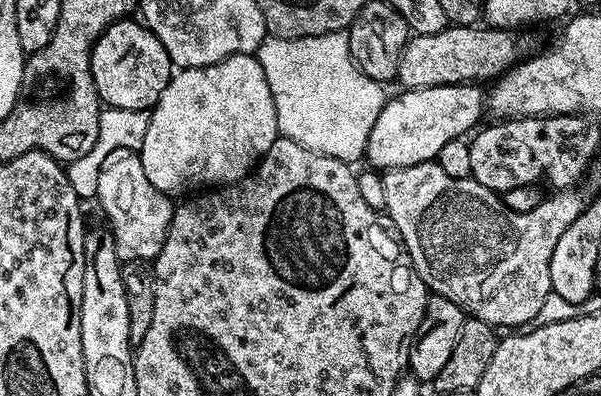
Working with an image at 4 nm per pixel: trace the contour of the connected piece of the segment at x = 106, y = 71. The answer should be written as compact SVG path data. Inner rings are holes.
M141 21L113 22L96 40L92 48L92 80L99 99L115 110L132 108L150 110L164 92L172 77L172 63L164 44Z

